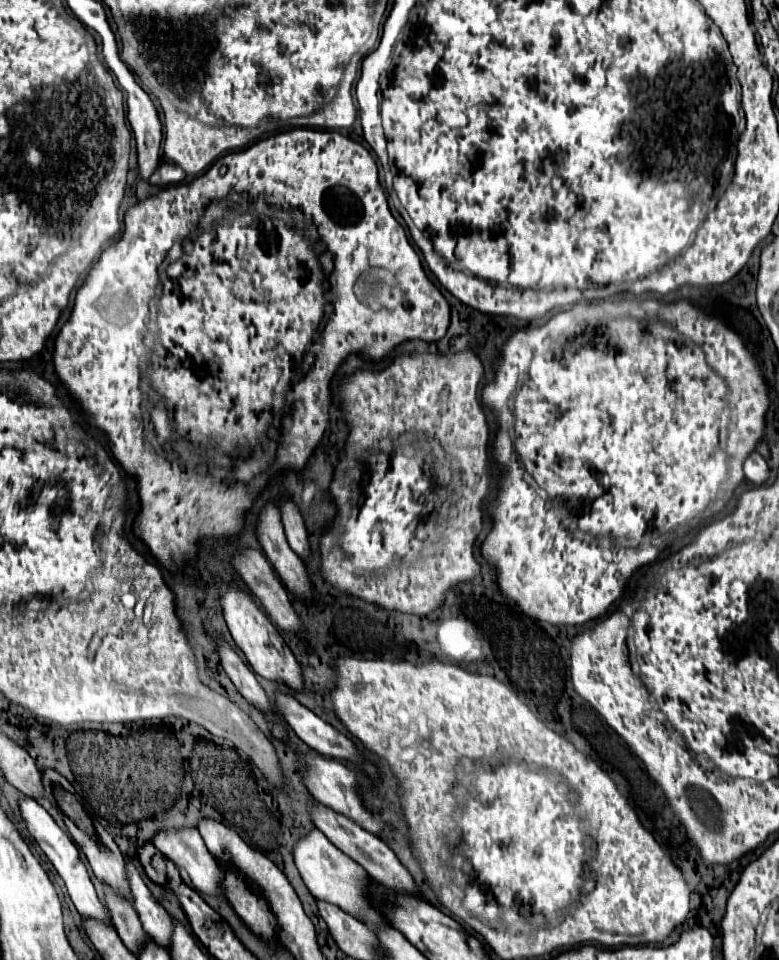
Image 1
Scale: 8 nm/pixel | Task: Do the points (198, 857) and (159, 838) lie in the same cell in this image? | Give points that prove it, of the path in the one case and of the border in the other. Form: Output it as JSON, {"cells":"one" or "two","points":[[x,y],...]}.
{"cells":"one","points":[[192,842]]}

